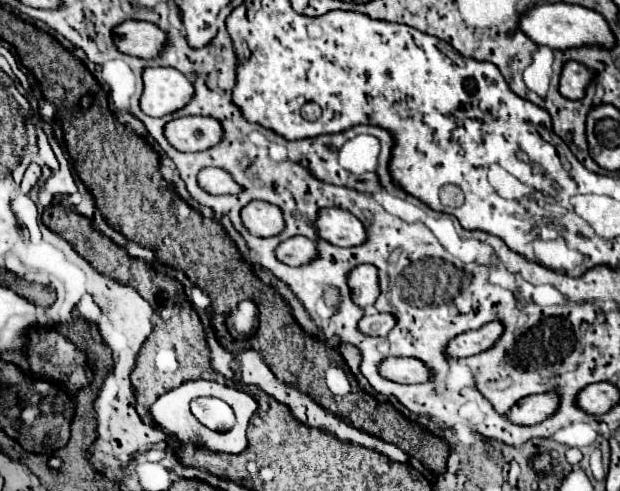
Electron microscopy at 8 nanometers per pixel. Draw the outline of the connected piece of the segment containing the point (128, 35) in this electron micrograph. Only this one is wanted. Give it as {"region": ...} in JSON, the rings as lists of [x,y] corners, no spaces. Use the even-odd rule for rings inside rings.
{"region":[[[127,20],[115,28],[115,46],[123,54],[137,56],[137,58],[157,58],[167,42],[167,34],[151,24],[151,22],[139,22],[139,20]]]}

